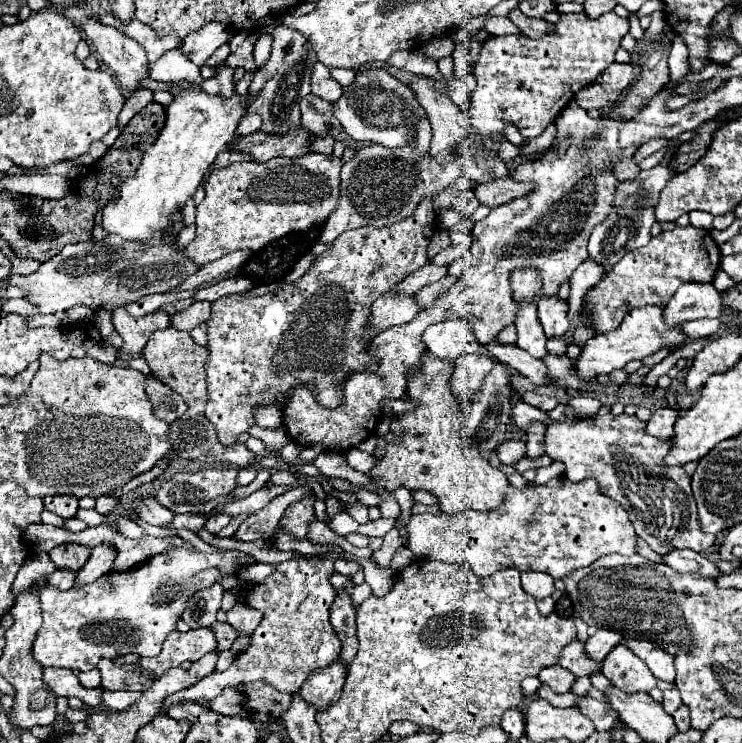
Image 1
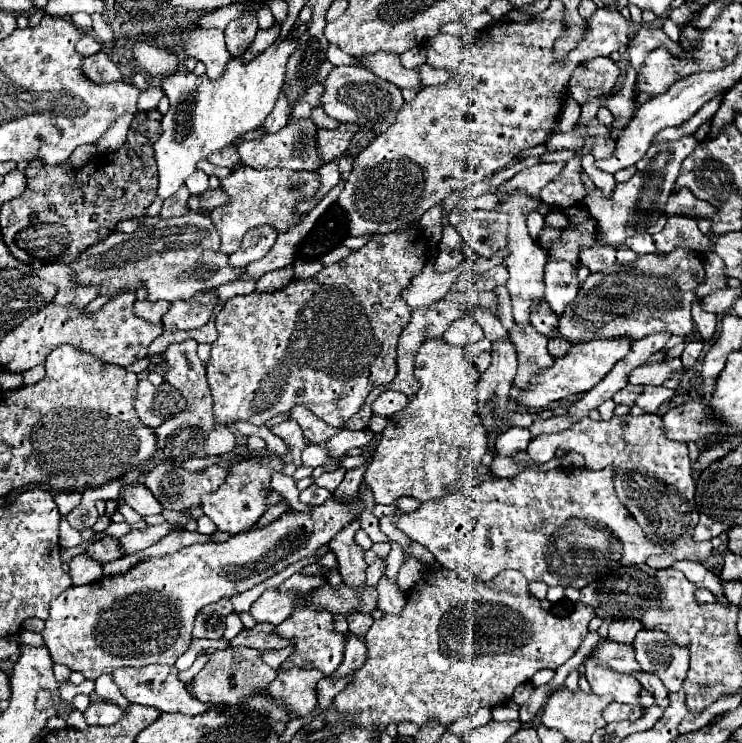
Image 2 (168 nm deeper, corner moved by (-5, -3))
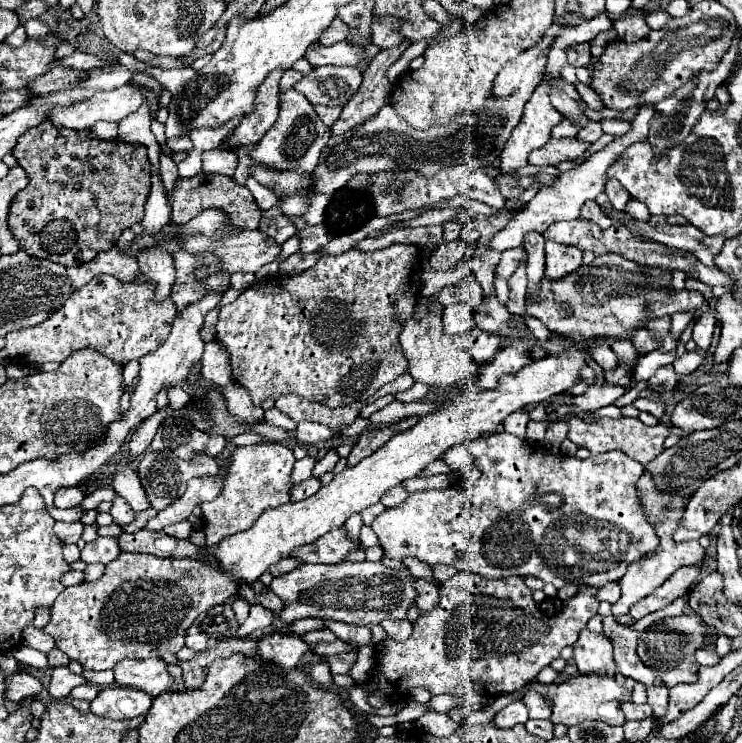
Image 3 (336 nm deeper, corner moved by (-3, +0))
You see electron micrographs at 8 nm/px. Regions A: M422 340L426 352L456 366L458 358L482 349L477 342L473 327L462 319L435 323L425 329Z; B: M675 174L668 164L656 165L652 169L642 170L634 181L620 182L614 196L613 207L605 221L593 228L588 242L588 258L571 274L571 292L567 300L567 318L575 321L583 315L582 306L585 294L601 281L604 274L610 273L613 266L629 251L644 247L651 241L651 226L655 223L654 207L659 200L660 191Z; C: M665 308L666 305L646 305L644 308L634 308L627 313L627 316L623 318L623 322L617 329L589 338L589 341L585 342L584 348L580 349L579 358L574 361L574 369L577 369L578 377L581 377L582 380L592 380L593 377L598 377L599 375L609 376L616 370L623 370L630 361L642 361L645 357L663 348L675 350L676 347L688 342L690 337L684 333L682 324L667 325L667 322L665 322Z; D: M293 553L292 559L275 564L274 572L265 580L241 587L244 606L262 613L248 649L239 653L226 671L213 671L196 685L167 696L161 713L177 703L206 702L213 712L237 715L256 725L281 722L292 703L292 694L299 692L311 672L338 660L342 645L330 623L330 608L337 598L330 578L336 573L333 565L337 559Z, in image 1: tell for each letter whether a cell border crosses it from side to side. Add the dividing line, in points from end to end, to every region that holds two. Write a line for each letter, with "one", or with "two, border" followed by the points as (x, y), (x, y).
A: one
B: two, border (588, 258), (591, 257), (598, 261), (603, 266), (604, 273)
C: one
D: two, border (291, 694), (281, 692), (272, 685), (258, 680), (251, 684), (225, 688), (208, 703)

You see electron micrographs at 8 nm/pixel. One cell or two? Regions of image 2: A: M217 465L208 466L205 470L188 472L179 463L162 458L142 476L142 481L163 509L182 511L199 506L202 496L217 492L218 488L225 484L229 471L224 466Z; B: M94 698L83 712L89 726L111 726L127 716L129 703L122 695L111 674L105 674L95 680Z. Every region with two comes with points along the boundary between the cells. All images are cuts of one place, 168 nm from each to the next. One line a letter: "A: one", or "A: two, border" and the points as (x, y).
A: one
B: two, border (94, 698), (116, 702), (127, 707)

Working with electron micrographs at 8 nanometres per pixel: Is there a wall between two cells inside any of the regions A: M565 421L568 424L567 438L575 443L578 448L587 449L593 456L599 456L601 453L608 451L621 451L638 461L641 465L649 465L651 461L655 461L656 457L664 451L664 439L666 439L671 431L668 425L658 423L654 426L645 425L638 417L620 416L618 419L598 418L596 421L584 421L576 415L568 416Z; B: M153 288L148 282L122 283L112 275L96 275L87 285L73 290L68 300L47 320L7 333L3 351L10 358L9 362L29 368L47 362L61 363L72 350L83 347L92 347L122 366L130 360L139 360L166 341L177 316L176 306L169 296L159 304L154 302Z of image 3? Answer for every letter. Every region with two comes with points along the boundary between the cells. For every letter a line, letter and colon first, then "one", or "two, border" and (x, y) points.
A: one
B: one

